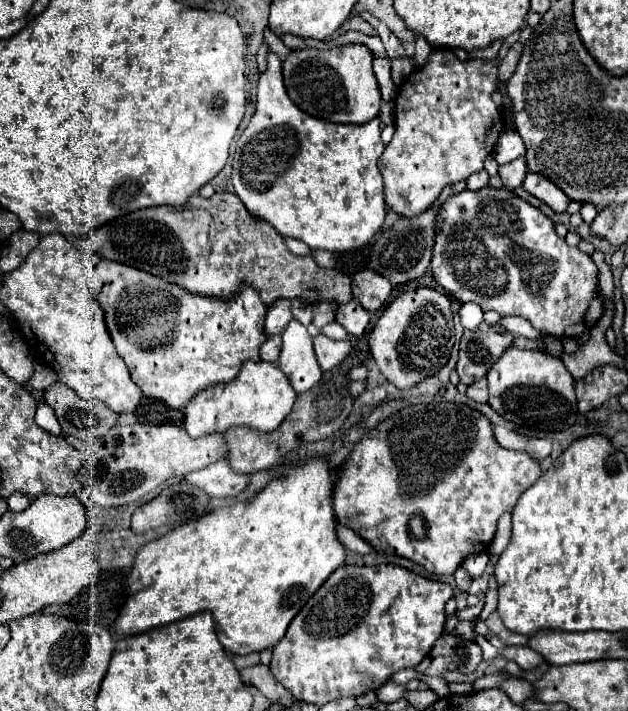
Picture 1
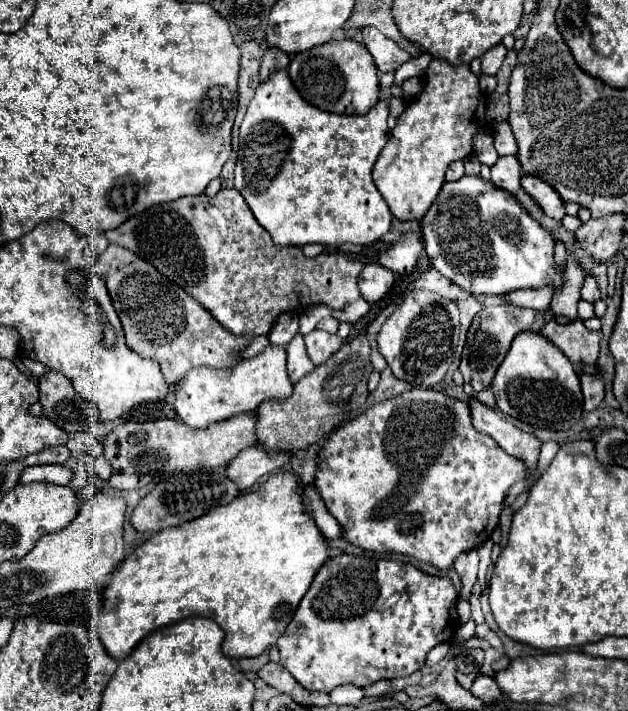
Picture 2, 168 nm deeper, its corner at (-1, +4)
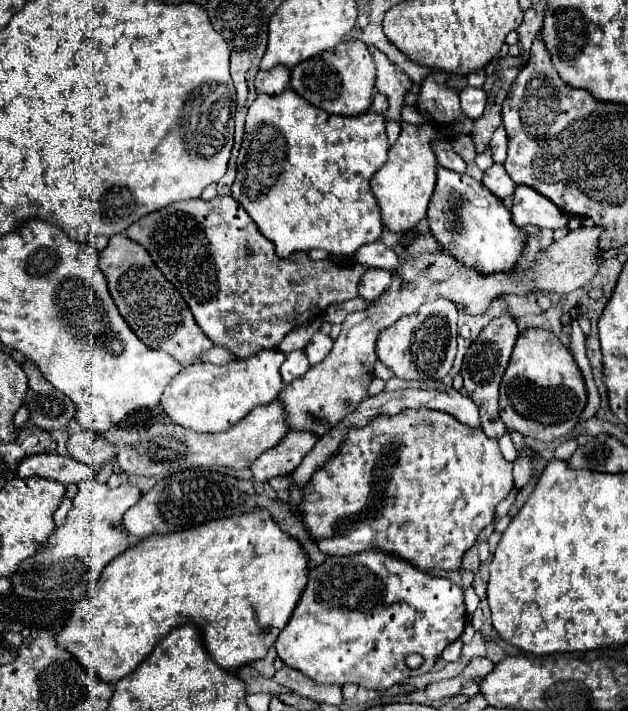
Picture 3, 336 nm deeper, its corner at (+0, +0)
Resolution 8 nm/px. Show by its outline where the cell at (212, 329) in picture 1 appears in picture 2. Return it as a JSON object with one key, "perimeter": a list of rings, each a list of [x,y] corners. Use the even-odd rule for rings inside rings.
{"perimeter":[[[110,243],[108,249],[98,255],[92,271],[106,281],[108,293],[124,327],[128,347],[142,357],[156,359],[170,387],[176,385],[184,373],[194,367],[206,365],[220,369],[236,365],[236,353],[242,351],[252,339],[220,329],[220,325],[212,321],[212,315],[208,315],[196,299],[168,281],[130,249],[122,249],[120,245]]]}

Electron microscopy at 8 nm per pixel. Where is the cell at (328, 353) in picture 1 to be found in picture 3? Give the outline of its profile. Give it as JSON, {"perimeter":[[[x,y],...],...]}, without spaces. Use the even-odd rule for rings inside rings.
{"perimeter":[[[317,331],[317,333],[311,337],[311,341],[309,341],[307,349],[305,349],[305,353],[307,353],[307,357],[309,357],[309,363],[311,363],[311,365],[317,365],[319,361],[323,361],[323,359],[327,357],[327,353],[331,351],[331,347],[333,347],[333,339],[331,339],[329,335]]]}

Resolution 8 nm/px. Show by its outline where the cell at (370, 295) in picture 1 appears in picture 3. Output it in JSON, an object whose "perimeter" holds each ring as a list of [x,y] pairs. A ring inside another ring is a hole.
{"perimeter":[[[367,269],[365,275],[361,277],[361,283],[359,283],[359,295],[371,303],[371,301],[377,301],[381,297],[381,293],[391,285],[391,271],[385,271],[385,269]]]}

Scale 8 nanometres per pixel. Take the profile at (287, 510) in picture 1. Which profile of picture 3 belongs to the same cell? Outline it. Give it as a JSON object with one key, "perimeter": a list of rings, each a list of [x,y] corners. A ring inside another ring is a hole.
{"perimeter":[[[255,507],[249,513],[213,519],[179,533],[141,539],[103,569],[95,589],[73,607],[73,615],[57,639],[61,647],[67,647],[67,651],[91,671],[93,677],[117,683],[133,671],[171,629],[195,623],[203,633],[205,647],[213,661],[223,669],[237,669],[267,655],[269,647],[289,623],[307,585],[307,575],[309,559],[303,545],[285,533],[267,509]]]}

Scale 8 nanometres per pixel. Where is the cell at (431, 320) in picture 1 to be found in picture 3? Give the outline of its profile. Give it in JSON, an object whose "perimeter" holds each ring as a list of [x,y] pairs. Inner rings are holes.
{"perimeter":[[[447,299],[425,303],[417,313],[401,317],[391,327],[383,329],[377,339],[377,357],[405,381],[435,381],[443,379],[457,353],[457,307]]]}

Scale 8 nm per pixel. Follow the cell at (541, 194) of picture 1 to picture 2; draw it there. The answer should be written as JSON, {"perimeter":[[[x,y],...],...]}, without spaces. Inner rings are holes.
{"perimeter":[[[522,177],[522,189],[540,205],[540,209],[544,211],[544,215],[560,221],[566,211],[564,211],[564,203],[560,201],[560,195],[544,181],[536,179],[536,177]]]}

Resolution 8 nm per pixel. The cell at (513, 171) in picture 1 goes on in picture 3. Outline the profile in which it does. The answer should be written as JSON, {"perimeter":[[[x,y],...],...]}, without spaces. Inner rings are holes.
{"perimeter":[[[495,163],[491,169],[485,171],[485,177],[483,177],[483,185],[493,193],[497,195],[499,199],[505,199],[505,197],[511,197],[515,193],[515,183],[511,181],[511,177],[507,177],[503,165]]]}

